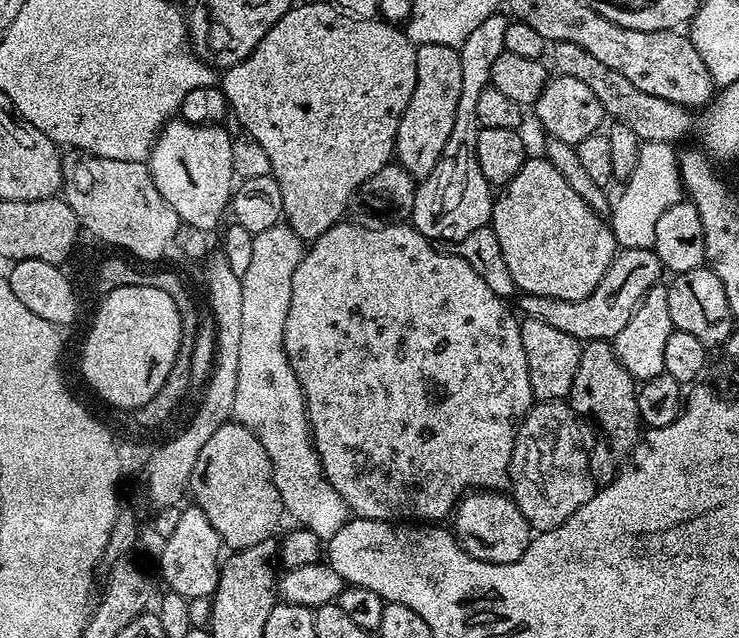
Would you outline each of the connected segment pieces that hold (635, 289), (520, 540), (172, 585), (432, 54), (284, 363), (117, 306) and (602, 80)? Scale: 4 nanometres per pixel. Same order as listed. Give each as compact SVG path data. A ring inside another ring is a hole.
M620 248L616 257L610 262L606 274L602 274L602 282L594 286L594 290L581 300L559 300L538 294L524 294L519 297L518 312L524 318L538 318L538 322L547 322L557 330L566 330L581 342L590 340L616 339L626 327L626 322L634 314L634 310L642 302L642 298L656 284L661 283L662 265L658 254L651 248Z
M472 490L461 496L454 509L454 535L471 556L486 562L505 564L522 558L532 541L534 530L518 510L511 495L500 490Z
M195 506L186 507L178 518L178 526L174 534L163 541L164 549L160 552L160 576L164 579L164 588L169 592L184 597L185 600L211 597L218 586L220 565L222 563L222 545L218 530L210 526L210 520L202 510Z
M422 44L416 49L416 81L414 94L398 122L396 131L395 159L405 168L416 181L422 181L432 173L434 166L440 160L442 150L450 138L450 130L454 130L462 109L458 106L458 98L462 94L462 62L459 51L450 46L437 44Z
M284 222L270 226L267 230L255 233L252 241L254 242L254 255L250 258L250 267L246 269L246 274L240 277L240 281L242 282L242 338L238 345L238 391L234 393L234 410L232 411L232 415L235 423L249 428L262 442L262 450L266 450L266 454L272 463L272 477L278 486L278 494L284 503L285 513L289 517L292 515L296 519L293 521L299 527L309 528L311 532L318 534L320 540L327 542L330 538L334 538L334 534L338 534L338 530L342 530L344 524L348 523L350 513L348 507L342 502L338 490L334 490L334 486L328 481L326 474L322 470L320 459L316 453L316 447L312 444L312 430L308 427L308 411L306 410L306 402L302 394L302 386L290 366L290 362L286 358L286 350L284 349L284 327L286 326L286 314L290 310L290 286L294 278L294 270L298 270L298 262L304 257L306 244L305 241L300 239L300 235Z
M118 286L99 297L96 317L80 352L84 380L116 408L141 408L170 376L182 338L182 322L174 298L158 286Z
M562 40L551 45L550 56L551 52L553 64L551 67L553 69L556 67L555 71L559 75L578 78L578 82L590 86L590 90L594 90L595 96L598 97L598 102L602 102L605 113L613 121L634 130L634 134L641 142L646 140L677 142L676 140L682 139L691 130L693 109L683 108L681 104L666 98L654 98L654 94L646 94L638 90L638 86L634 86L630 78L618 74L618 70L610 70L610 66L598 62L594 54L586 54L582 46Z

